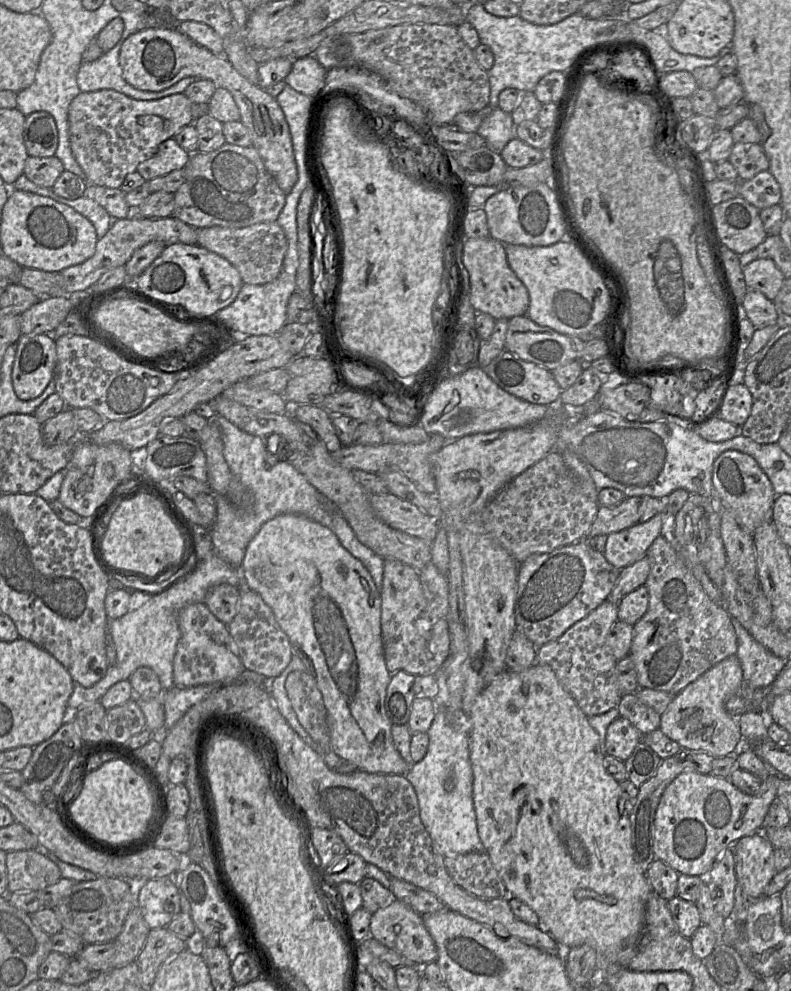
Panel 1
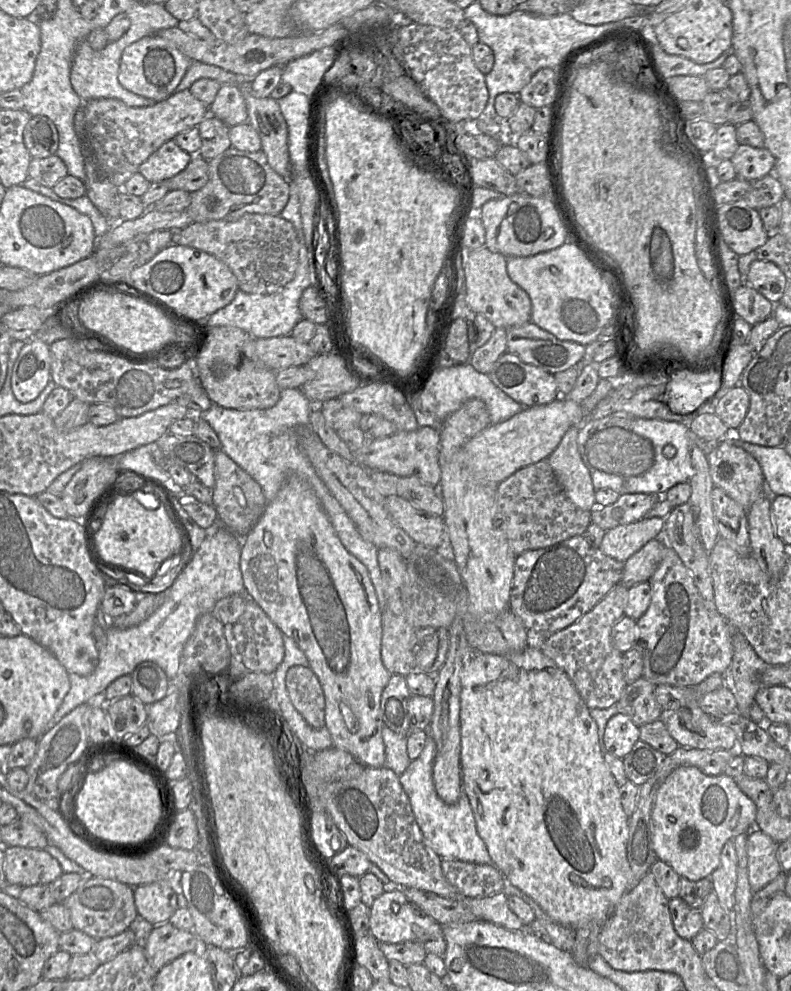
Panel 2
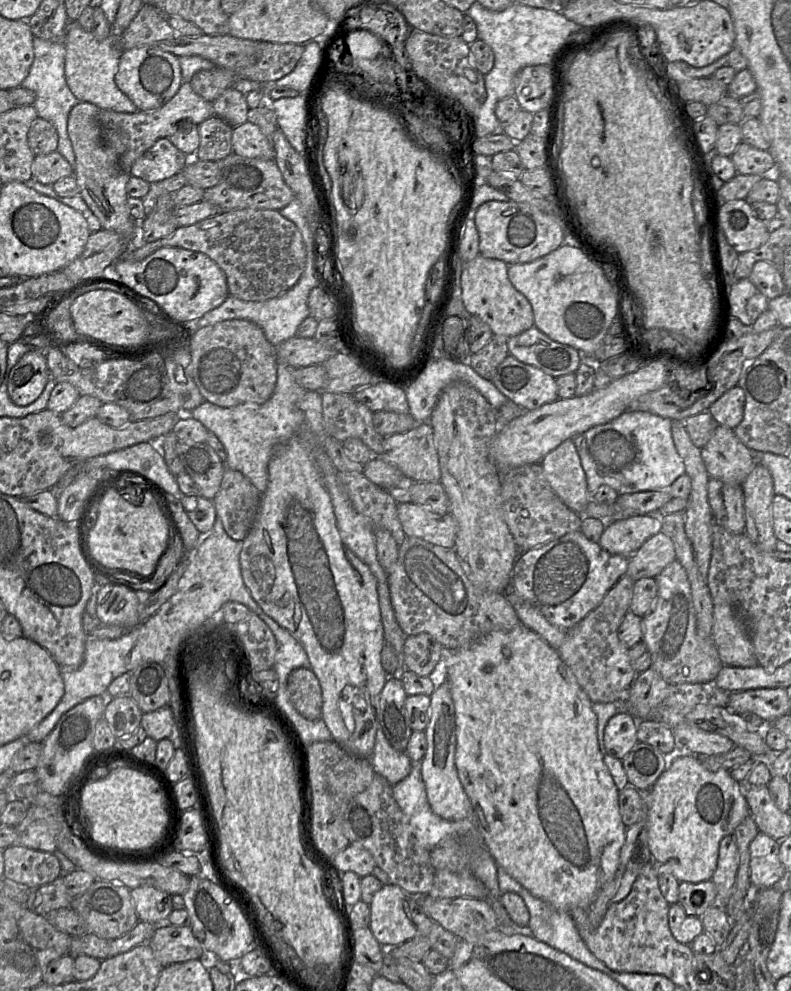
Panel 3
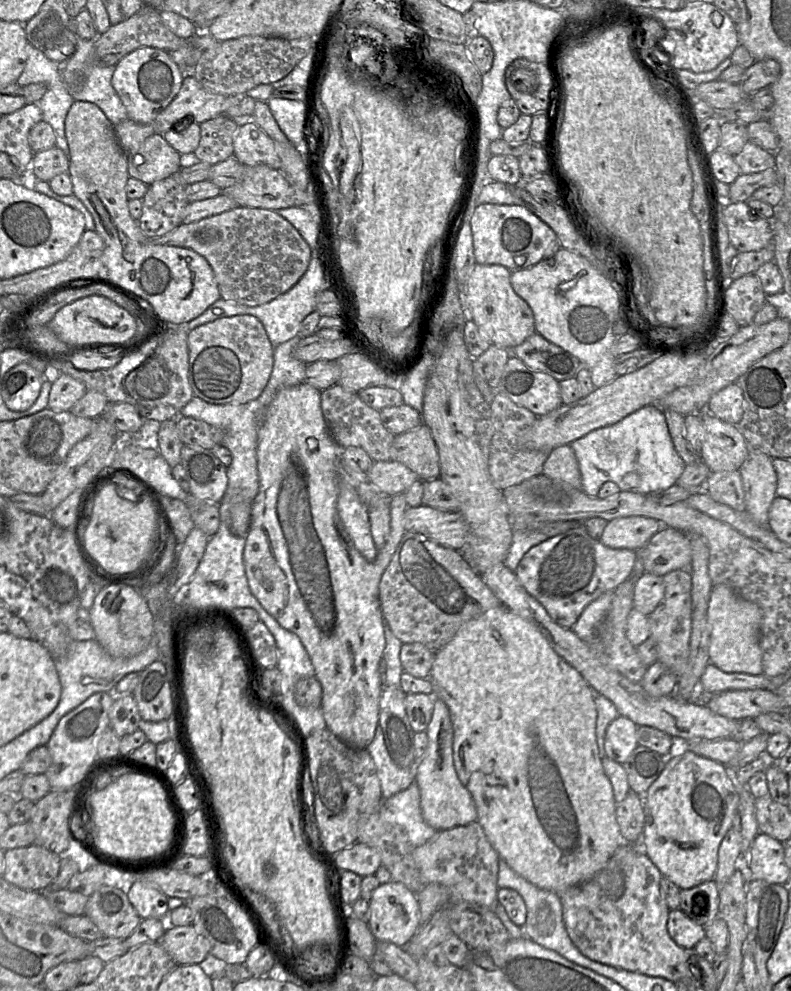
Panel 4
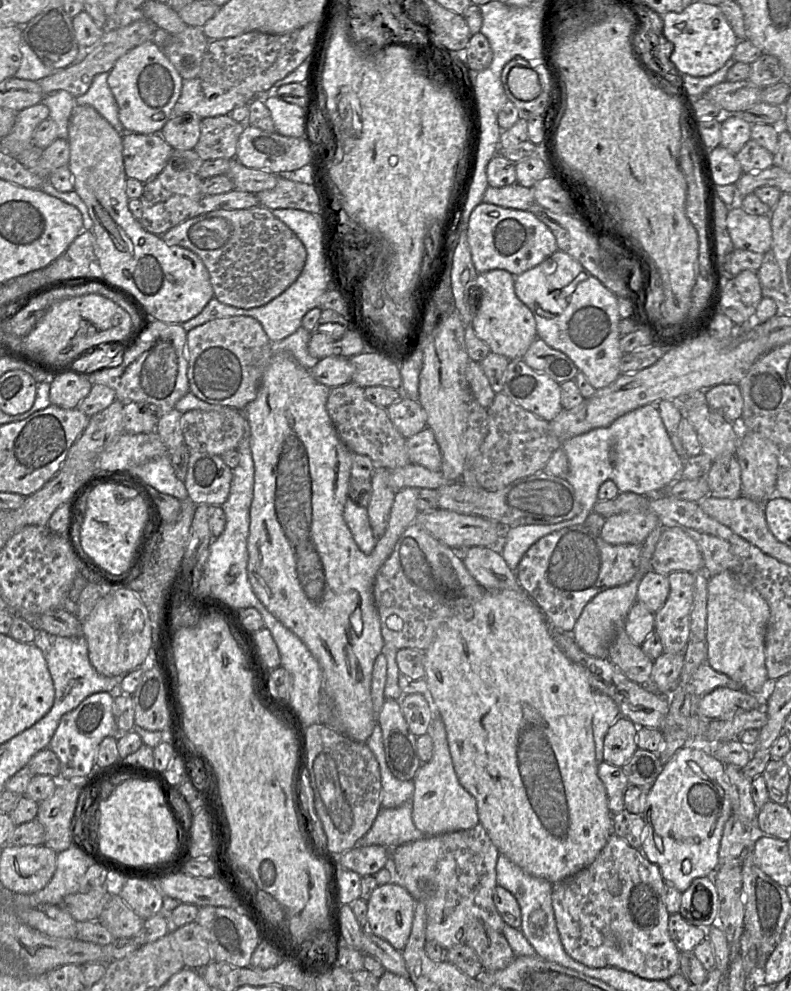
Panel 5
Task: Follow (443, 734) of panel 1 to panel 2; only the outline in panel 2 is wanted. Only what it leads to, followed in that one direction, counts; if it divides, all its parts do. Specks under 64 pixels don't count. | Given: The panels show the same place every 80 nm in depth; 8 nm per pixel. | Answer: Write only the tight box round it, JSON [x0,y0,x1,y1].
[399,736,493,865]

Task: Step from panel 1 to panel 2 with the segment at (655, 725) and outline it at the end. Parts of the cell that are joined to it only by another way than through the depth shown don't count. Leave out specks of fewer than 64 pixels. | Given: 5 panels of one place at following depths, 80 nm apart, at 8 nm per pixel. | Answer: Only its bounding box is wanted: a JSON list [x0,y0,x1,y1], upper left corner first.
[617,677,663,727]

